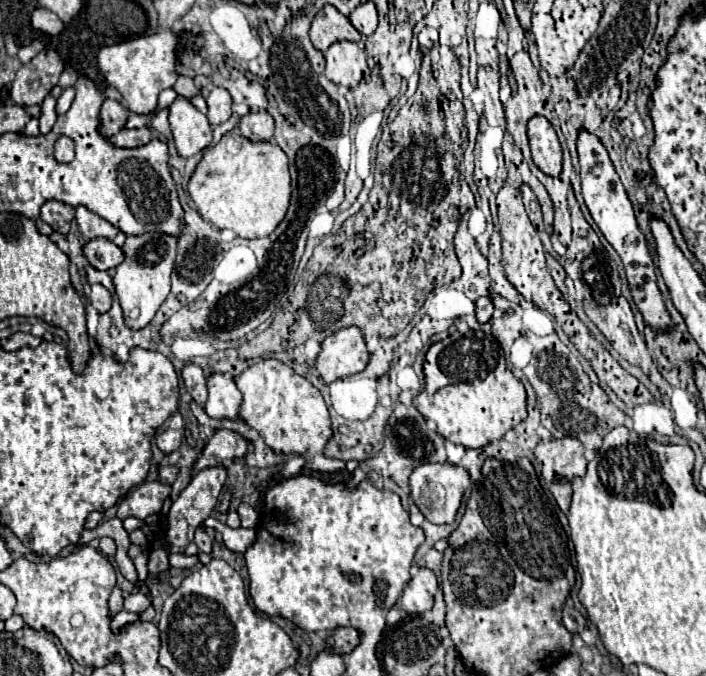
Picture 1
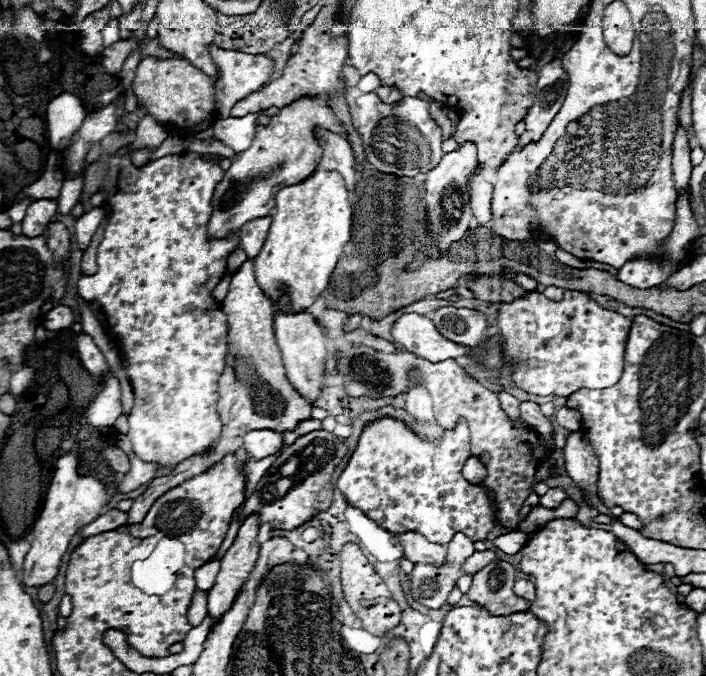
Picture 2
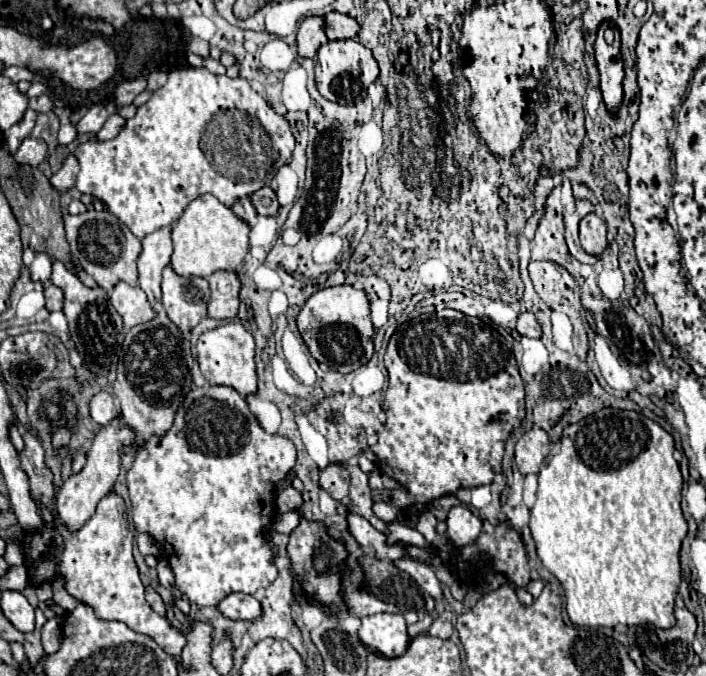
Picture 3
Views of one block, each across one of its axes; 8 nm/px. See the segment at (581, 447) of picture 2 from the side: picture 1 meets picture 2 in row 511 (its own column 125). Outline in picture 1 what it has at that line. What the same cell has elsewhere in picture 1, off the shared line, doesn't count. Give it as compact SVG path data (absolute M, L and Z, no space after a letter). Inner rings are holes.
M132 592L124 598L124 610L128 612L144 612L150 606L150 600L142 592Z

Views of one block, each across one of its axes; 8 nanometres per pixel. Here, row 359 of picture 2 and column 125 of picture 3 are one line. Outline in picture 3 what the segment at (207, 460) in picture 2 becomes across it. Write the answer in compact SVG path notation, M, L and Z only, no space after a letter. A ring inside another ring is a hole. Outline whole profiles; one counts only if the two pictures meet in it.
M88 210L78 216L64 214L64 224L66 224L66 238L74 258L98 282L100 288L110 292L114 284L120 280L130 286L138 284L136 262L142 244L140 240L136 240L136 236L132 236L132 232L128 232L128 228L124 228L124 224L120 224L120 220L116 220L116 216L112 216L108 210L102 212Z

